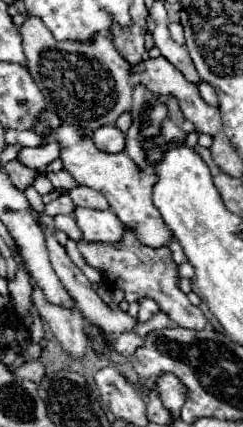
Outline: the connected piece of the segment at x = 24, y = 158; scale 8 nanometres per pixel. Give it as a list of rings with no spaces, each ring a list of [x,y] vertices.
[[[51,139],[45,147],[39,147],[39,149],[31,149],[31,147],[25,147],[21,153],[19,153],[19,161],[27,167],[33,167],[33,169],[39,169],[39,167],[45,167],[49,163],[53,163],[55,159],[59,159],[59,153],[61,153],[61,145],[57,139]]]

